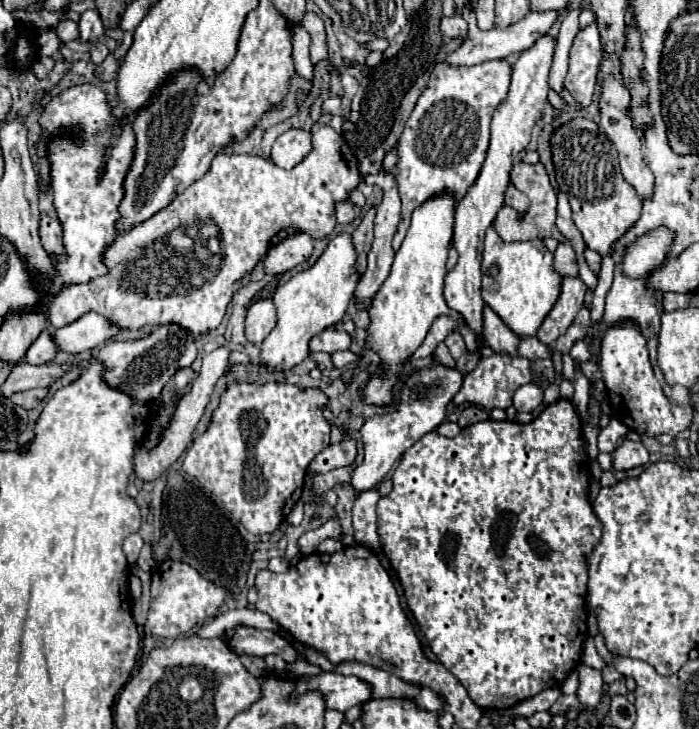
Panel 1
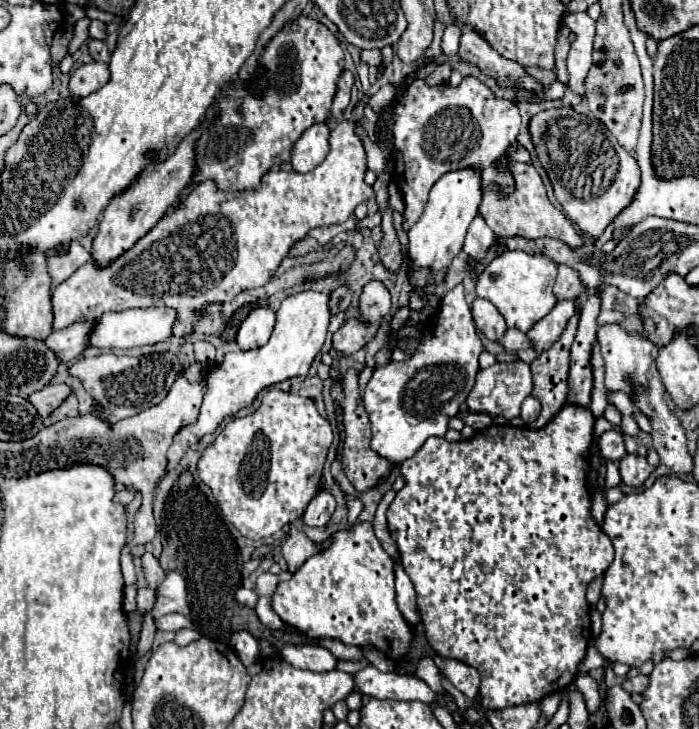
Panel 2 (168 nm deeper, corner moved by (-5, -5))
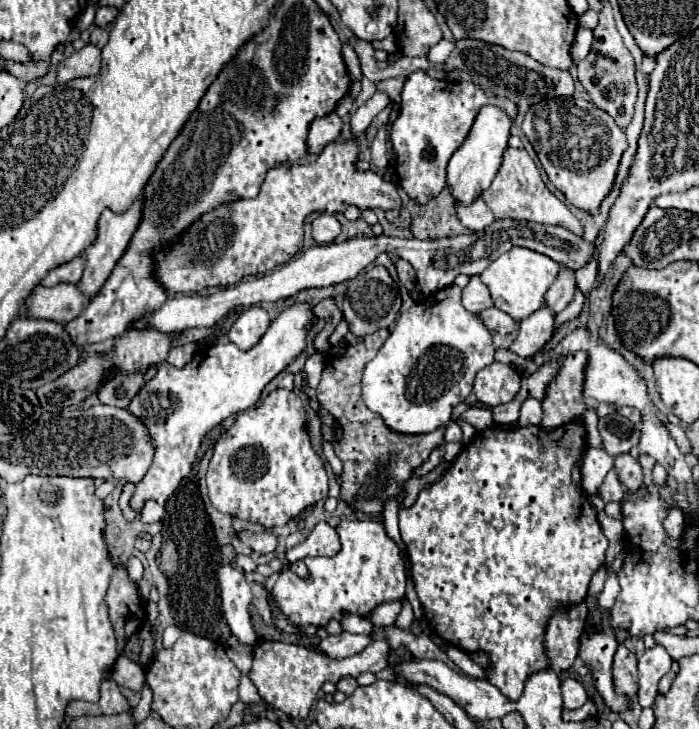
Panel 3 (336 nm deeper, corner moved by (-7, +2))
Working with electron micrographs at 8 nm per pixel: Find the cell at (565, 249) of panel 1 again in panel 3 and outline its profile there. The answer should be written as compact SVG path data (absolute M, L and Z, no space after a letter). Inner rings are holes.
M562 268L554 280L554 284L546 292L546 306L550 306L554 312L564 310L572 298L574 298L576 282L574 282L574 272L568 268Z

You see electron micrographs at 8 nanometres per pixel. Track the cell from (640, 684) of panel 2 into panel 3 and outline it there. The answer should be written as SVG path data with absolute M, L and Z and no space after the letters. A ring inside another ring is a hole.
M618 646L618 650L616 650L612 676L614 676L614 684L616 684L618 694L626 694L626 696L636 694L636 690L638 690L636 656L632 652L628 652L624 646Z

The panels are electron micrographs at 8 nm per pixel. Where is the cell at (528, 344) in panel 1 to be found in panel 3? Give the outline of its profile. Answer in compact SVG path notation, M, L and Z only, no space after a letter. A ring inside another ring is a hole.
M488 308L480 314L484 326L490 330L490 332L498 332L500 336L508 336L512 334L514 330L518 330L518 324L506 314L506 312L500 312L498 308Z

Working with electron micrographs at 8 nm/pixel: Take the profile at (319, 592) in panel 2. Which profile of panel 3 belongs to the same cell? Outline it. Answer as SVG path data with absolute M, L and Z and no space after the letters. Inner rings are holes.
M366 518L366 520L340 520L336 526L336 532L340 536L340 552L326 558L326 556L308 556L304 558L306 568L308 568L308 578L300 578L290 570L282 570L278 574L278 580L272 588L272 594L278 602L278 608L290 618L292 624L298 626L326 626L330 620L342 620L346 614L356 614L356 616L368 616L374 608L386 602L402 600L404 598L404 586L406 586L406 574L404 574L404 562L400 558L396 542L386 534L384 522L376 518Z

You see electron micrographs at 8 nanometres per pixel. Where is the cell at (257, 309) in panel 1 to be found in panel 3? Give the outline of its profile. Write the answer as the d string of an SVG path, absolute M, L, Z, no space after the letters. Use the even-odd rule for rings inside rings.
M250 306L240 314L240 318L234 322L234 326L228 332L228 338L240 348L248 350L266 334L270 326L270 316L262 306Z

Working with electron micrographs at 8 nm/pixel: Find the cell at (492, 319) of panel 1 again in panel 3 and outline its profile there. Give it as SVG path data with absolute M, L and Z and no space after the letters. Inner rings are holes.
M472 276L468 286L462 290L462 306L472 312L472 314L480 314L484 308L492 308L492 296L488 292L488 286L478 278Z

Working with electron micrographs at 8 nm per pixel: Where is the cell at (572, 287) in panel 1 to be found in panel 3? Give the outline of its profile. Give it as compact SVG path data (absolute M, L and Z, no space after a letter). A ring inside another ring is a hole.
M548 306L536 310L532 316L520 322L518 338L514 340L510 350L522 358L530 358L552 338L554 322L556 322L556 314Z

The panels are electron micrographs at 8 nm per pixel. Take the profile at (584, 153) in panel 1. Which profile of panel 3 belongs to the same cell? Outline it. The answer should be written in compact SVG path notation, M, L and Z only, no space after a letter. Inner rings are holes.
M550 98L530 106L522 130L534 146L550 182L566 200L586 214L598 214L602 200L614 186L624 148L628 148L624 130L616 126L612 116L582 98Z

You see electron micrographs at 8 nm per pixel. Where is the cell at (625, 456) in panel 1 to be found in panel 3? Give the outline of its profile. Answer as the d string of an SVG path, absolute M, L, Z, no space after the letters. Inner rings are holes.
M620 454L620 456L616 456L614 468L616 468L618 476L620 476L620 482L622 482L626 488L636 490L636 488L642 486L644 472L642 472L640 462L638 462L632 454Z

